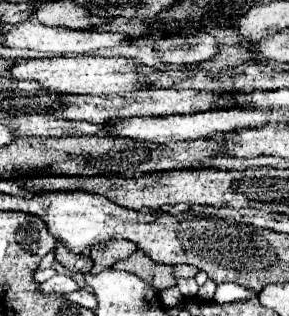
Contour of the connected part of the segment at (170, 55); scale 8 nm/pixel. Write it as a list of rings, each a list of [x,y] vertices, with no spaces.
[[[197,30],[191,34],[167,36],[159,42],[159,58],[167,64],[199,64],[217,56],[217,40],[205,32]]]

